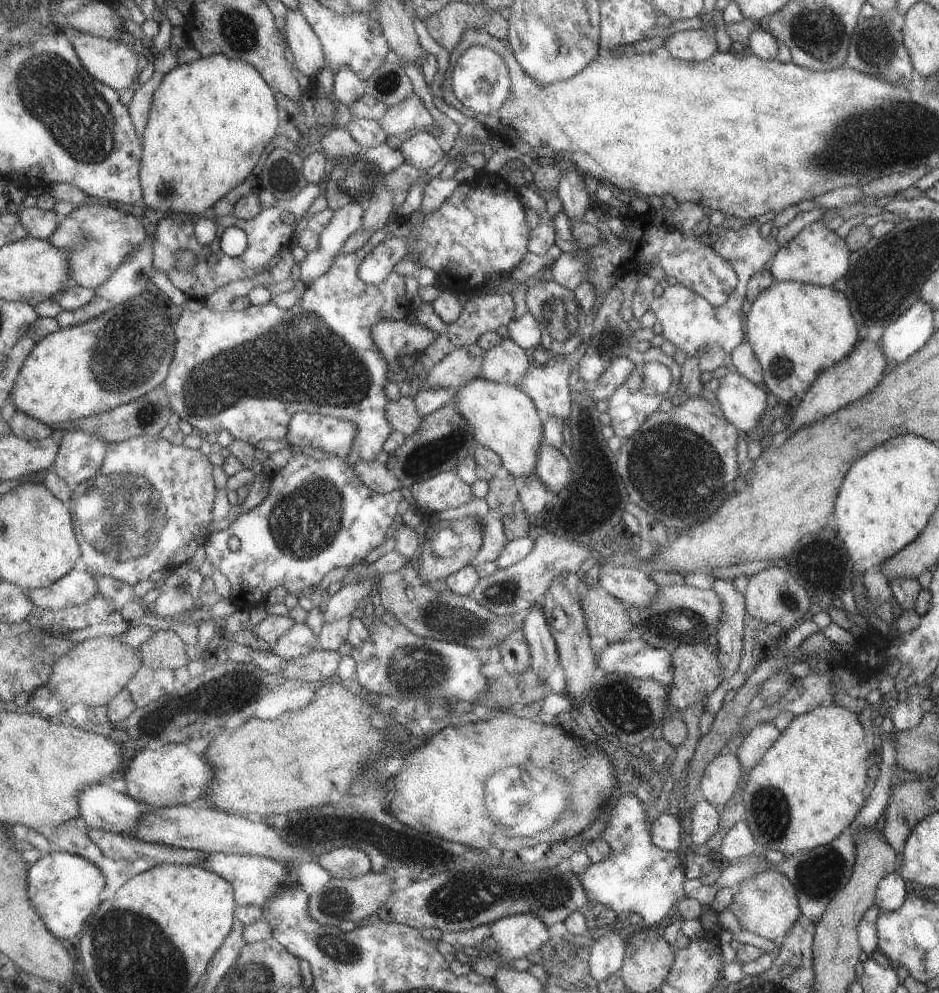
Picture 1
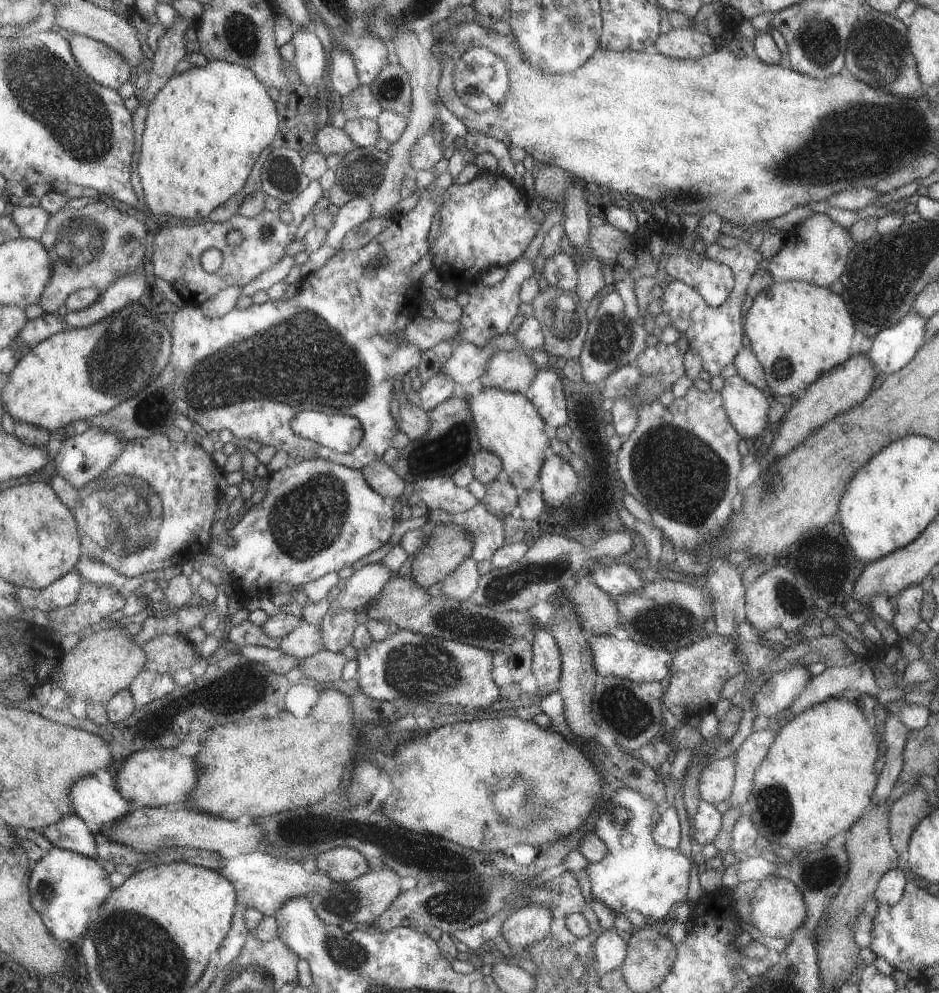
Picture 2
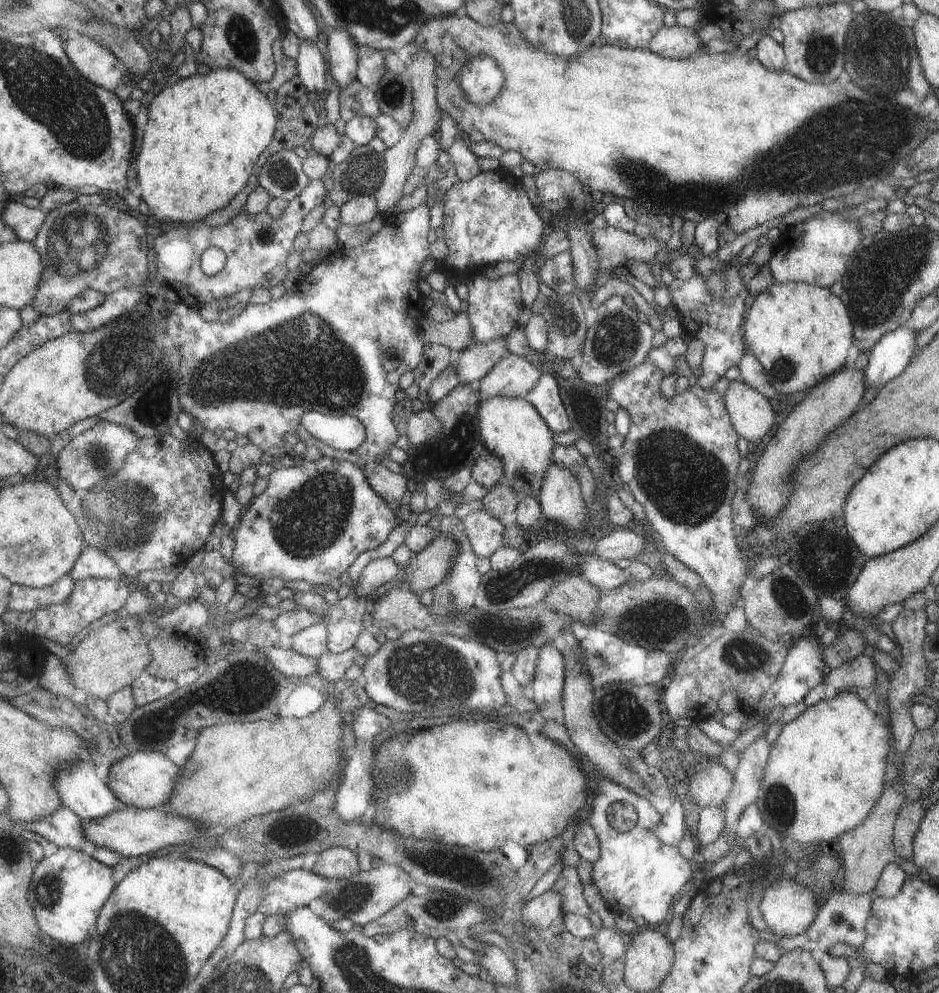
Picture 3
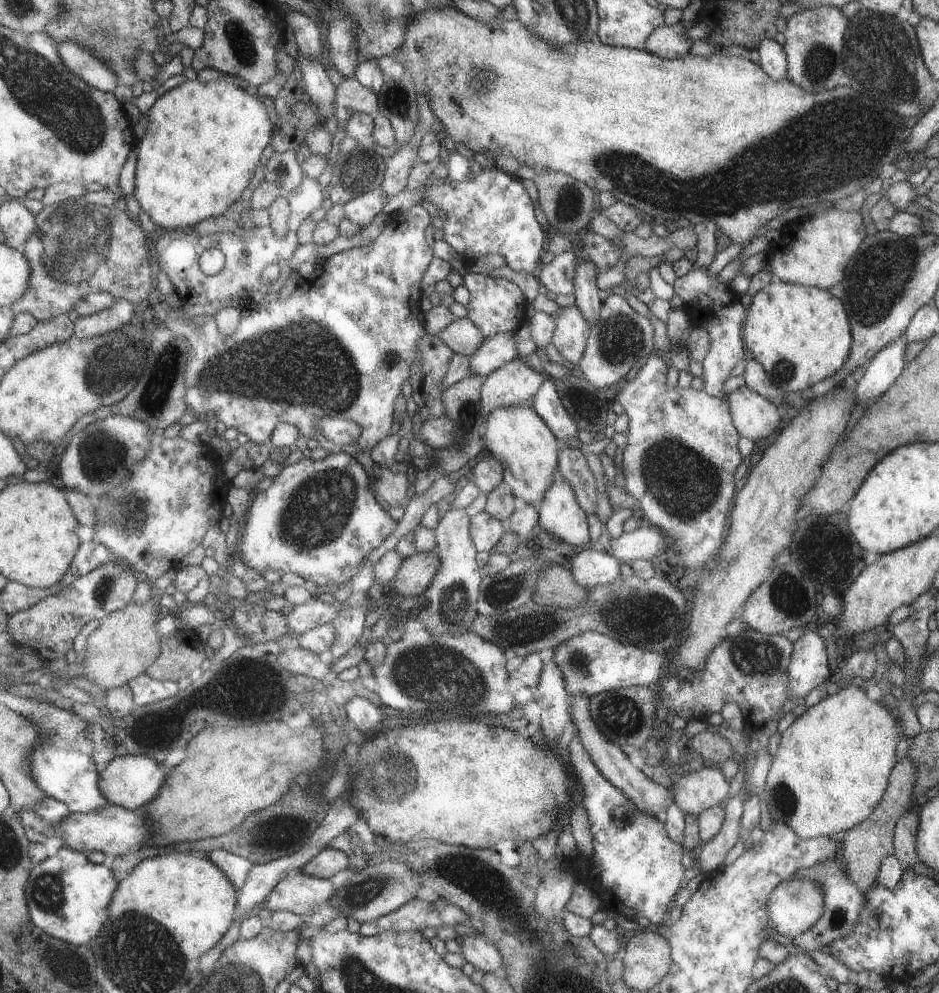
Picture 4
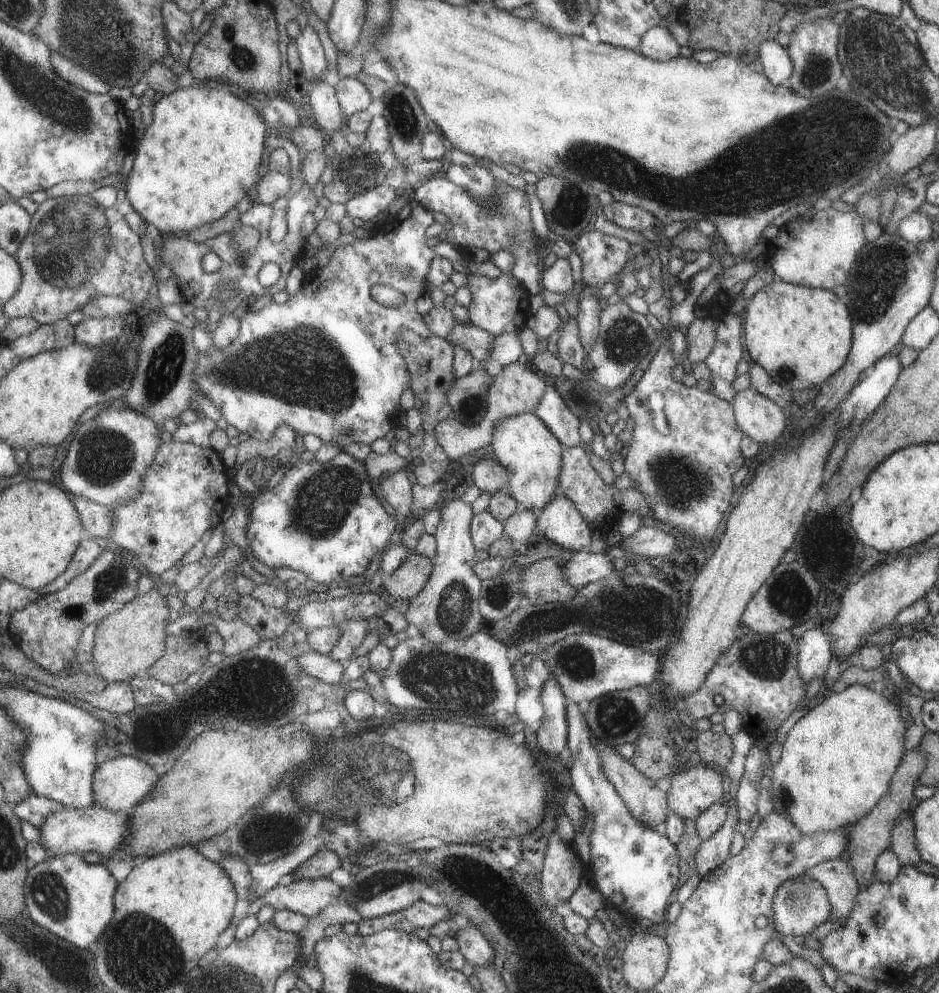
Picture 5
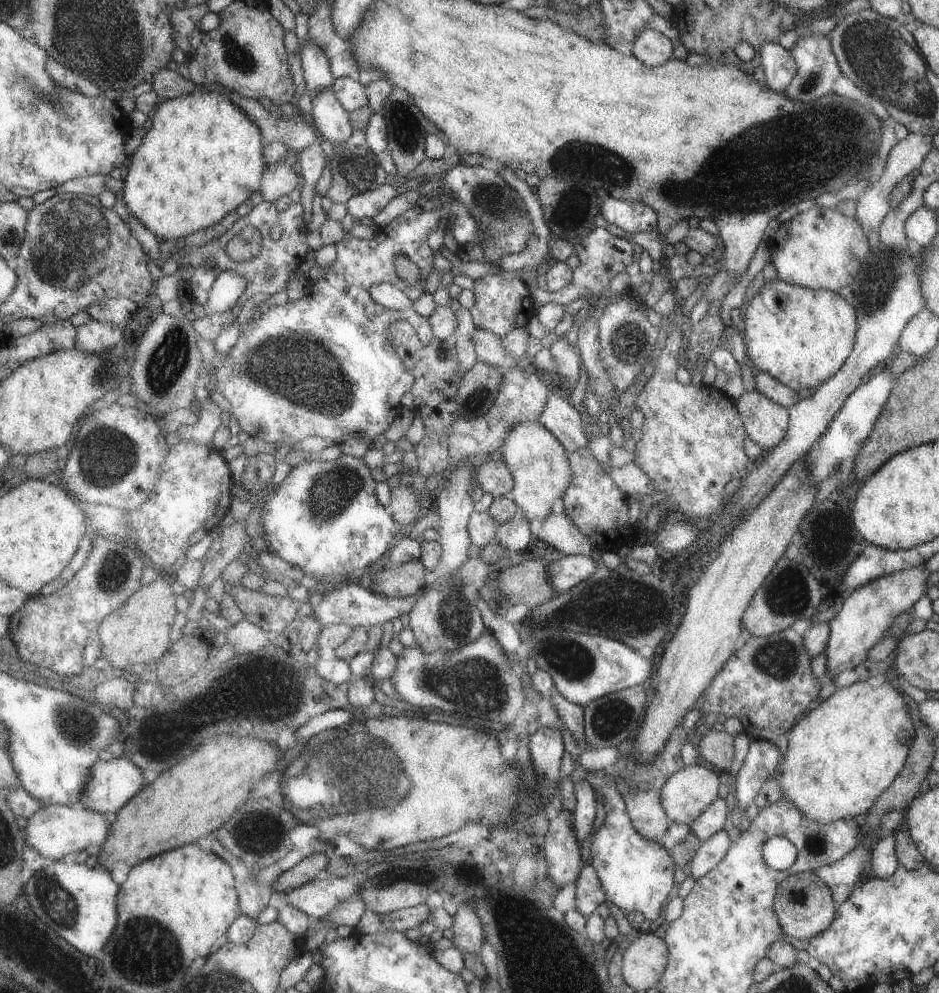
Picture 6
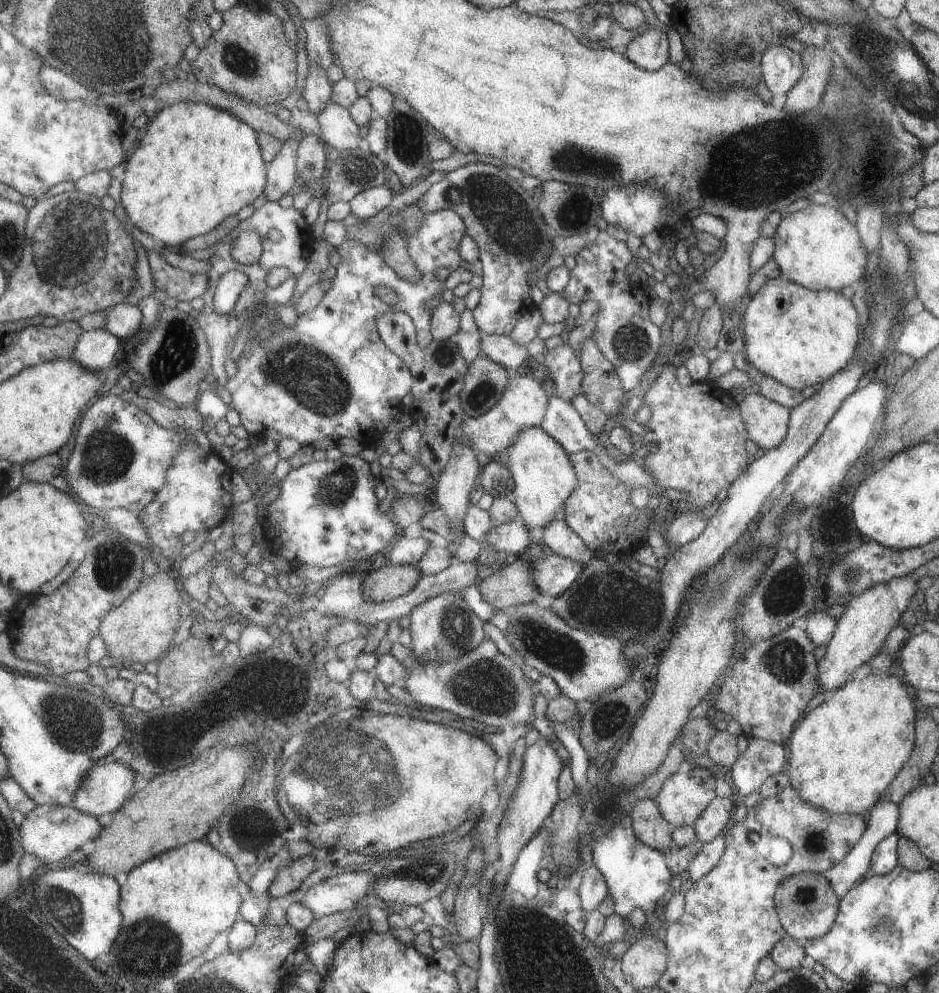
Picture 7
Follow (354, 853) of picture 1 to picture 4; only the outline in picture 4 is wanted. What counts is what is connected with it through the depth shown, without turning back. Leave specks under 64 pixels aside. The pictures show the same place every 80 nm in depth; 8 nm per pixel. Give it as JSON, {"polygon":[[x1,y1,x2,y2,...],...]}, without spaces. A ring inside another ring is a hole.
{"polygon":[[327,846,315,858,305,864,301,872,320,879,328,879,333,874,349,868,349,866,350,858,345,851]]}

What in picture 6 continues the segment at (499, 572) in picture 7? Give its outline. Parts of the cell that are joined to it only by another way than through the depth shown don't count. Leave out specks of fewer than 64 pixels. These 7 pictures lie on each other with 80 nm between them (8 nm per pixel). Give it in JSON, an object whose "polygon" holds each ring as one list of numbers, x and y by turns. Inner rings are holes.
{"polygon":[[540,557,524,560,496,574,492,581,497,580,498,588,504,591,511,605,522,603,532,610,541,605,543,600,559,594,548,579,551,563]]}

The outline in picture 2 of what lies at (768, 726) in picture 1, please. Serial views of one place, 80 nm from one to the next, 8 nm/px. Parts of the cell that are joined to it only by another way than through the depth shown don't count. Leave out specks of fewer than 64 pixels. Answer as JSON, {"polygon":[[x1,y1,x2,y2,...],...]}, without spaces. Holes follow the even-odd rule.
{"polygon":[[768,726,761,731,751,731,735,750,735,784,725,800,730,807,743,808,749,800,755,769,767,754,774,734]]}

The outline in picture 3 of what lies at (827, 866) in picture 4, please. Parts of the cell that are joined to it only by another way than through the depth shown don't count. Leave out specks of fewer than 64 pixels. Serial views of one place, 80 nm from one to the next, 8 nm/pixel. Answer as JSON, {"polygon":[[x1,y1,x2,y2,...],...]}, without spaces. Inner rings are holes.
{"polygon":[[837,886,825,896,825,899,821,900,817,914,806,931,792,937,779,936,775,944,782,948,784,952,794,948,805,949,817,961,836,942,845,942,845,944,853,946,853,948,858,948,866,936,864,928,865,921,870,913,871,901,871,895,846,893]]}

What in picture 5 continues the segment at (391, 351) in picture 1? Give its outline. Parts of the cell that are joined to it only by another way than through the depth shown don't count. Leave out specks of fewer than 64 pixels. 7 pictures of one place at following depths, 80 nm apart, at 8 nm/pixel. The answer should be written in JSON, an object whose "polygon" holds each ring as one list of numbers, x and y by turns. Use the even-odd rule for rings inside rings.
{"polygon":[[456,323,448,338,454,346,464,346,476,359,484,364,491,352,496,335,473,324]]}

